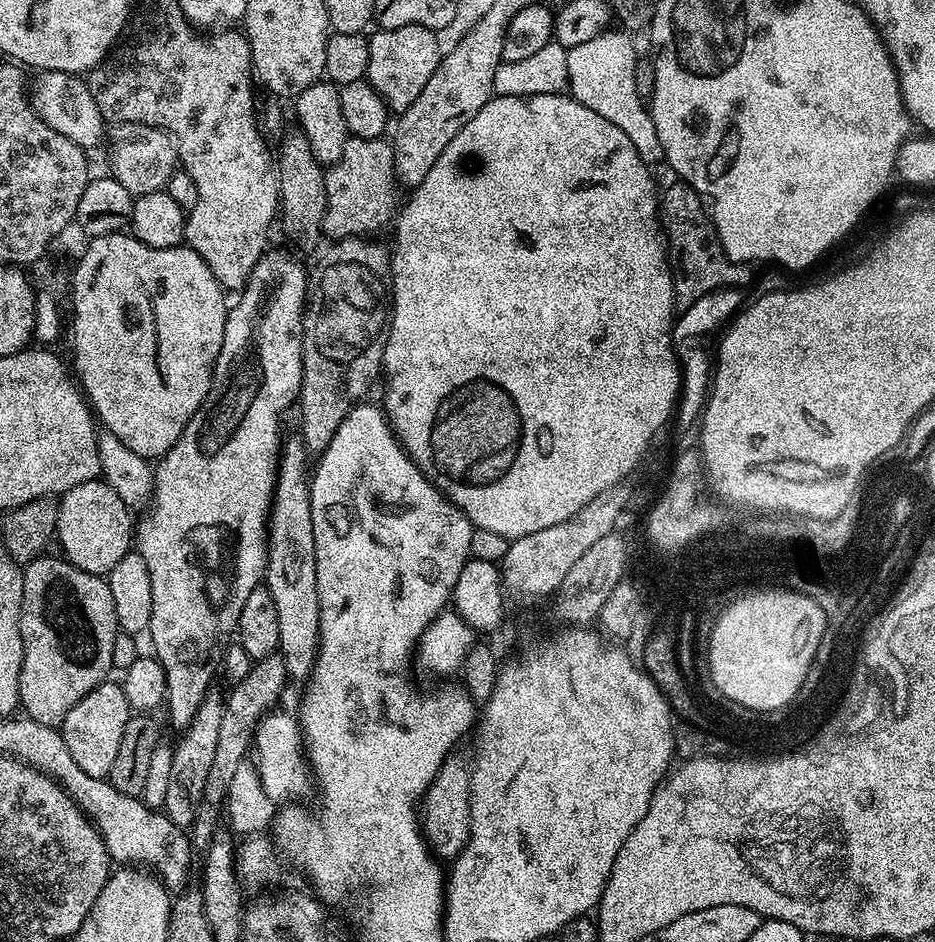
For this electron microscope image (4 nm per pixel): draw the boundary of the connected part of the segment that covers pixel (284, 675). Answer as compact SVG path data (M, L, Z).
M281 655L267 656L255 661L251 665L246 678L242 678L237 684L231 685L224 702L224 713L222 714L222 727L218 734L218 750L214 750L214 762L210 766L210 774L206 777L206 788L204 799L200 801L200 807L196 809L196 821L190 829L190 839L193 849L207 849L212 835L218 831L216 819L221 819L222 805L228 799L228 787L230 778L234 778L234 770L246 762L247 754L254 744L256 725L264 719L269 710L275 709L284 692L284 687L290 684L286 662Z

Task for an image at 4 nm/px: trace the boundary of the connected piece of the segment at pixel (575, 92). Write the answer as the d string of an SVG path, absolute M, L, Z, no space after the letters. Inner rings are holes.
M609 30L582 42L582 46L567 49L569 78L567 91L582 106L590 106L594 114L602 114L606 122L614 122L626 138L630 138L638 158L649 166L664 160L662 142L658 142L658 130L654 130L654 118L645 97L638 94L636 85L636 62L638 53L632 40L623 31Z

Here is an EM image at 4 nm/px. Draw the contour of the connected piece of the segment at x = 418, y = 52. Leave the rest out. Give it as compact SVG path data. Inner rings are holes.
M398 26L397 28L380 28L376 33L369 35L369 64L366 80L374 91L384 99L393 113L405 112L422 94L422 86L430 82L430 74L438 66L442 55L440 40L433 29L426 26Z

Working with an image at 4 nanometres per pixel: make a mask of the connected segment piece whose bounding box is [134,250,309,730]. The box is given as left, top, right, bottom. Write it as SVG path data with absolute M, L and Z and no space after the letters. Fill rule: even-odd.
M265 251L260 261L254 266L250 278L245 282L239 293L240 301L229 307L226 318L226 330L222 338L222 350L216 359L212 371L210 390L202 402L202 406L190 418L186 430L174 442L174 446L165 456L159 457L152 477L152 498L150 507L139 517L134 528L134 548L139 552L142 562L146 562L146 570L150 570L150 594L152 595L152 613L148 623L147 635L152 636L152 648L162 670L166 674L166 709L168 720L177 730L190 726L198 706L204 701L213 687L212 679L221 671L224 652L227 650L234 633L237 631L242 614L242 606L246 606L246 598L250 598L252 591L261 587L265 579L265 568L268 560L268 520L272 508L272 496L275 494L277 468L280 464L282 435L280 436L280 415L288 407L297 403L300 395L300 383L304 373L304 301L308 298L309 273L304 272L304 264L291 251Z

